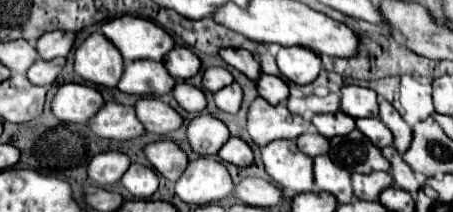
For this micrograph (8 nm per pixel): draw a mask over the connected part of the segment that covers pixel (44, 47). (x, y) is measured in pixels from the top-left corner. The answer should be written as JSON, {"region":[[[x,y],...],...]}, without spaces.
{"region":[[[45,32],[39,40],[37,40],[37,54],[43,60],[53,60],[57,56],[67,56],[71,46],[73,46],[75,34],[73,32]]]}

